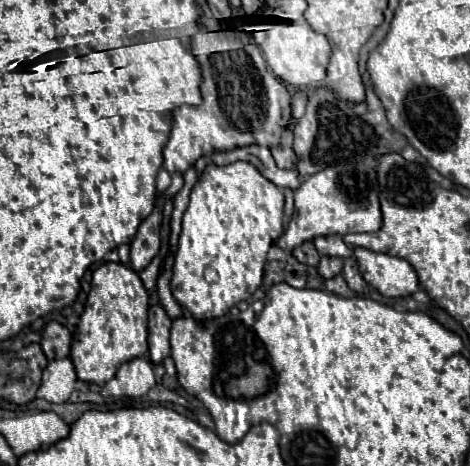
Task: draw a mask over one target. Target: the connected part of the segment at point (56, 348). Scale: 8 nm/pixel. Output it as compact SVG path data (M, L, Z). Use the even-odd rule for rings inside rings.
M49 322L43 330L41 348L49 360L63 358L71 350L71 334L69 330L59 322Z

